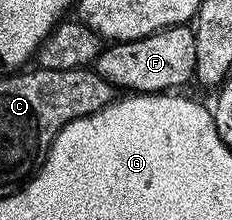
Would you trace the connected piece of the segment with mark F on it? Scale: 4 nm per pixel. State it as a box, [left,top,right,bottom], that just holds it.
[94,25,196,94]

